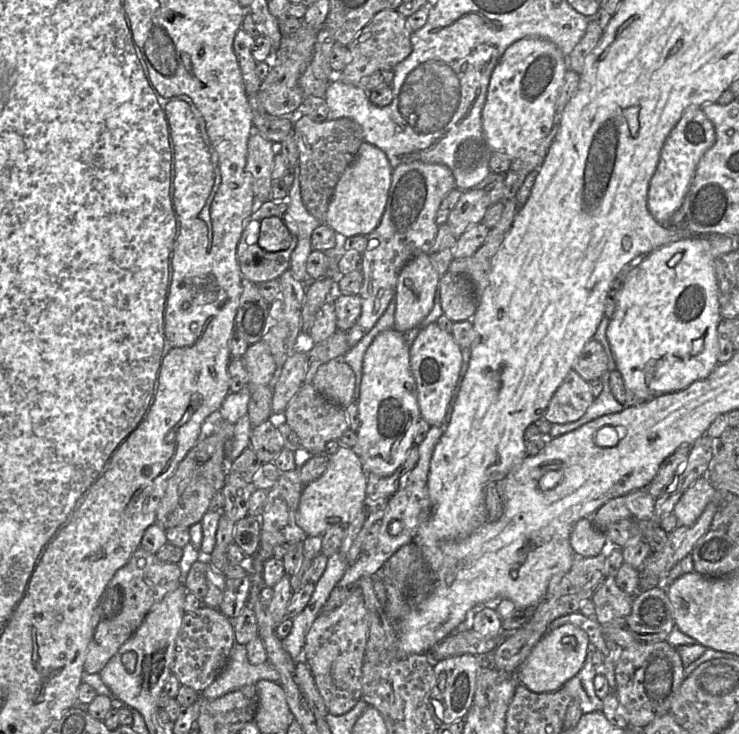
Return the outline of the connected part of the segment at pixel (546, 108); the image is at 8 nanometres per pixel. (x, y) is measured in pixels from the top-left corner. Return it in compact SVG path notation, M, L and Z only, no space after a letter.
M527 37L511 44L492 71L486 102L482 111L482 127L485 139L493 153L505 154L513 161L532 153L557 124L556 100L564 83L567 59L557 46L548 40Z

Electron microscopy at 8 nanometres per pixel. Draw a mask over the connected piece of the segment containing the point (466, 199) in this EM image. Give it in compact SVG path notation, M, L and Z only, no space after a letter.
M485 188L463 191L447 221L454 236L458 239L469 228L482 223L489 207Z

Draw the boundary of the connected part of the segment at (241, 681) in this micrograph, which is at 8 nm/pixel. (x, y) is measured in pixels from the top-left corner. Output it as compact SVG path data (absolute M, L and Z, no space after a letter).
M235 643L228 663L217 678L203 690L207 699L221 697L247 685L256 685L260 680L279 681L277 670L268 662L253 665L247 658L246 646Z

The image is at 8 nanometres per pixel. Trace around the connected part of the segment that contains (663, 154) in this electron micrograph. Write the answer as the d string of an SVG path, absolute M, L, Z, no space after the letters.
M696 105L687 107L665 137L649 181L648 209L656 221L670 224L671 218L683 203L698 163L715 141L715 127L702 111L702 107Z

